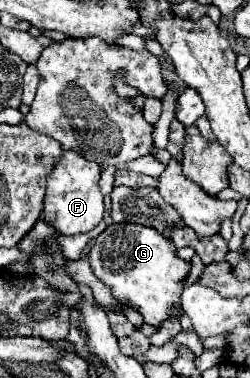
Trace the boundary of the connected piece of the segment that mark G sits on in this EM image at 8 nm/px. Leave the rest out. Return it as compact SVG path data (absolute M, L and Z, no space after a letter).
M111 224L99 236L89 254L93 274L111 286L113 296L129 308L143 312L147 324L159 326L169 318L169 308L179 306L183 278L189 272L189 262L175 256L175 246L157 230L139 224Z

